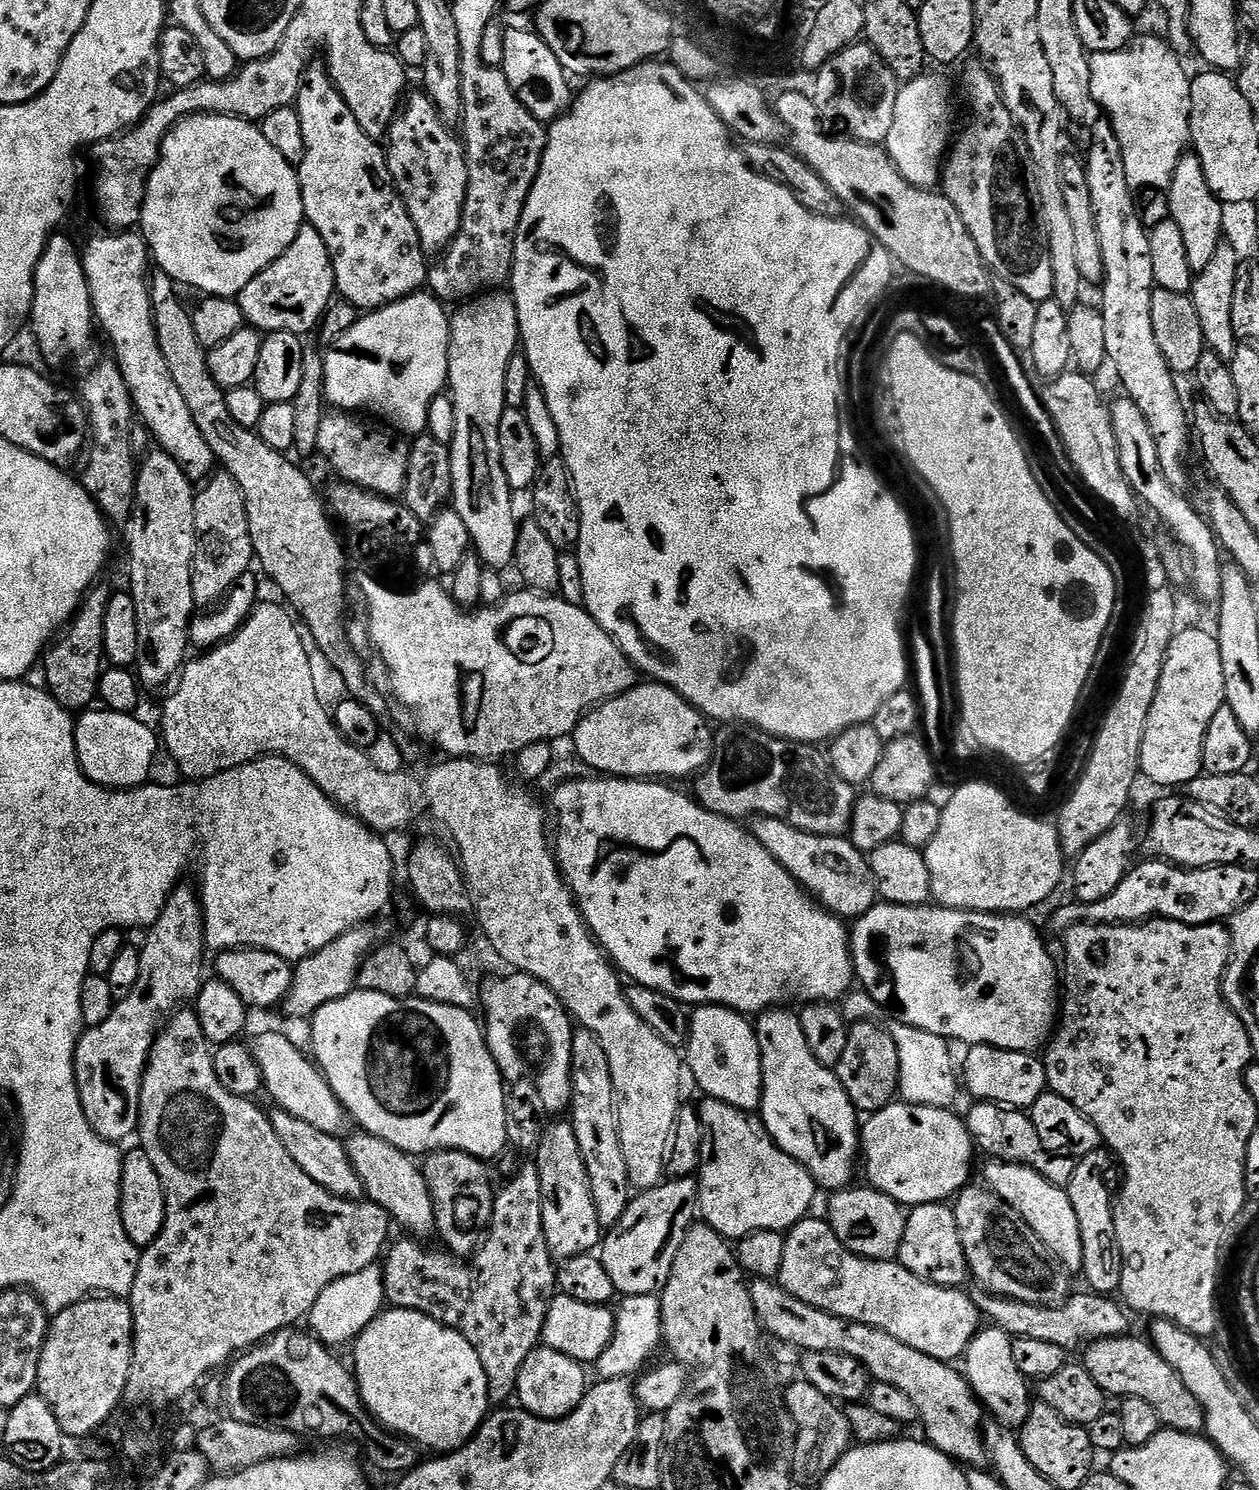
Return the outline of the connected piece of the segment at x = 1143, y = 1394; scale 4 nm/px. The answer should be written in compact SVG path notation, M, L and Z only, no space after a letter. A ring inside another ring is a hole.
M1125 1334L1105 1340L1093 1340L1083 1349L1082 1363L1084 1369L1090 1374L1090 1378L1094 1378L1094 1382L1098 1382L1100 1389L1109 1397L1142 1398L1142 1402L1150 1402L1150 1406L1158 1410L1158 1418L1165 1429L1173 1432L1203 1433L1204 1411L1202 1406L1190 1394L1190 1390L1186 1390L1186 1384L1182 1382L1182 1378L1178 1378L1178 1372L1174 1370L1174 1366L1170 1366L1170 1362L1166 1362L1166 1358L1162 1358L1162 1354L1158 1354L1158 1350L1153 1348L1147 1339L1139 1340L1138 1337L1132 1335Z

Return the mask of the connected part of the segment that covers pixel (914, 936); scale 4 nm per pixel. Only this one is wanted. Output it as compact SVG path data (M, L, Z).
M878 902L850 928L850 947L852 950L852 967L855 975L862 983L863 991L869 992L885 1009L897 1008L899 1020L914 1026L918 1030L926 1030L930 1034L938 1034L943 1040L955 1042L961 1040L964 1046L973 1044L989 1044L995 1048L1005 1048L1015 1052L1031 1052L1043 1049L1047 1045L1053 1031L1054 1021L1058 1016L1058 964L1052 961L1040 932L1024 920L1020 914L997 914L994 912L963 912L960 908L941 908L939 906L902 906L901 904L885 904Z

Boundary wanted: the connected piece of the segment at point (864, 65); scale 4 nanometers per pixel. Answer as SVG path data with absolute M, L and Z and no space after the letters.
M857 42L842 49L834 58L830 58L815 73L816 92L814 99L816 108L820 111L820 119L825 125L833 124L839 135L849 140L861 140L867 144L883 145L890 134L890 126L894 126L894 102L900 93L900 84L896 76L886 66L886 62L867 42Z

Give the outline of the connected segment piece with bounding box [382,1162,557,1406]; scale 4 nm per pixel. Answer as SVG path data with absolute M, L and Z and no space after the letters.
M535 1163L522 1165L516 1177L501 1192L499 1189L495 1193L488 1231L467 1262L447 1250L431 1252L420 1244L423 1243L416 1238L401 1238L387 1249L382 1260L385 1301L392 1308L421 1312L448 1328L458 1330L458 1334L478 1350L478 1359L482 1361L482 1370L486 1370L488 1379L489 1401L496 1406L507 1405L511 1401L508 1399L516 1396L516 1380L520 1376L522 1362L526 1362L541 1343L548 1305L557 1291L557 1265L546 1246L542 1226L542 1186Z

